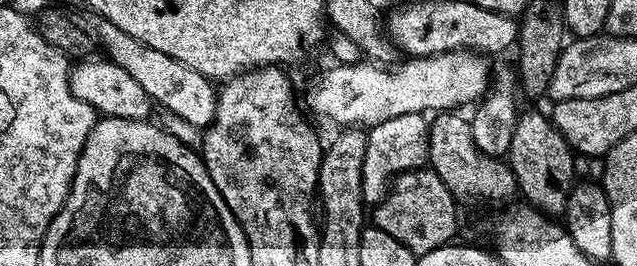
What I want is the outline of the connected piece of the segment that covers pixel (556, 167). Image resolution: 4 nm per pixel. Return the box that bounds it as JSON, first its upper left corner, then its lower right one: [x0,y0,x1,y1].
[508,112,576,219]

